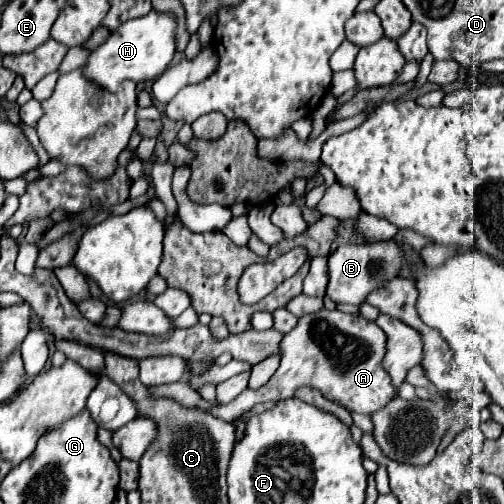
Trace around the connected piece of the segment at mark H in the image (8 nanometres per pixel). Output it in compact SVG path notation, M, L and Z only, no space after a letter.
M151 10L147 16L127 20L127 24L121 24L103 46L91 52L87 58L87 78L91 78L95 84L115 92L123 80L133 82L145 82L155 80L161 76L169 62L175 56L175 32L177 32L177 16L173 12L155 12Z

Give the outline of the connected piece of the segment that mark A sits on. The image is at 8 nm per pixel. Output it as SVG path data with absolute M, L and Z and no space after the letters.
M321 308L313 314L305 314L299 318L297 326L287 332L281 340L281 366L271 376L271 380L261 386L259 390L247 388L239 398L229 404L215 406L215 408L197 408L205 414L213 414L225 422L231 422L245 410L253 408L261 402L279 402L293 398L301 386L317 388L325 398L339 402L351 412L357 414L373 414L383 408L395 394L391 384L391 376L381 366L381 358L385 354L387 336L383 330L359 316L359 314L345 314L339 310Z

